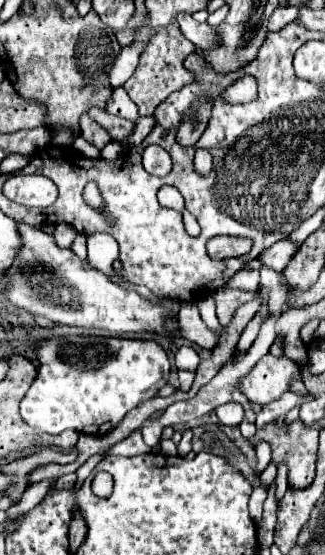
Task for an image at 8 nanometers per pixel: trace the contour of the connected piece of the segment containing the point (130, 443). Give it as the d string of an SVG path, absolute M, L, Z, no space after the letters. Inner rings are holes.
M134 430L126 440L122 440L120 444L112 446L108 454L118 454L118 456L138 456L142 452L148 452L150 448L144 448L144 440L142 440L142 432Z

